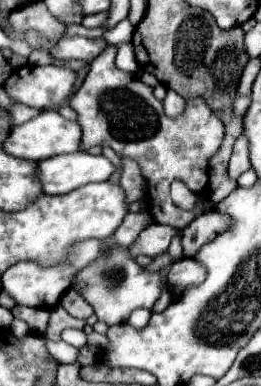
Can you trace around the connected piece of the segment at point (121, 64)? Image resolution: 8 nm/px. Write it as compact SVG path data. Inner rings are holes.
M130 41L120 43L120 45L116 45L116 49L118 49L118 53L116 53L116 67L122 69L122 71L128 71L128 73L138 71L140 65L136 65L132 43Z

